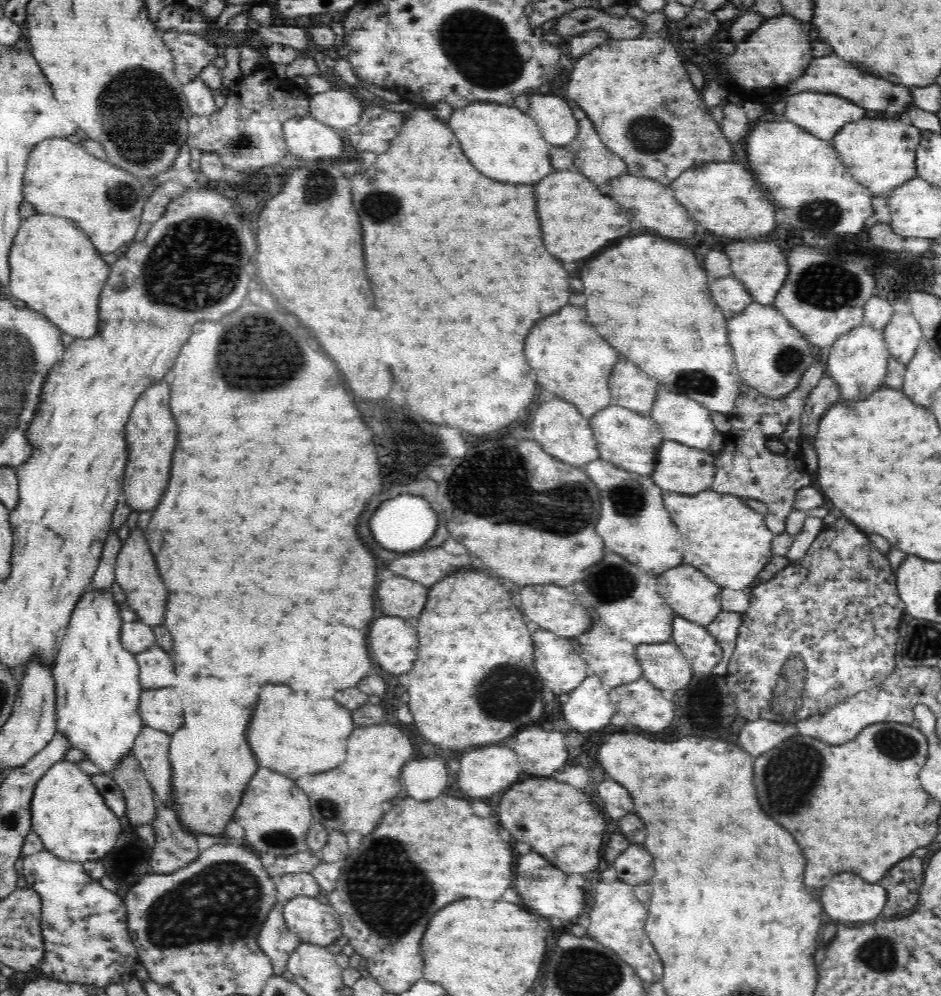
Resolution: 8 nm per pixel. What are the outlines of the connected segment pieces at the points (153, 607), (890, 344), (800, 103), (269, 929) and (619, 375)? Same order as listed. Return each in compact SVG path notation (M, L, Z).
M137 526L129 537L122 543L116 556L114 566L114 578L124 593L130 609L135 612L137 619L150 627L160 626L164 624L164 612L166 612L166 586L162 584L158 570L156 570L156 562L154 556L146 544L146 536L144 531L140 532Z
M893 313L892 316L890 316L890 320L888 320L888 324L882 328L882 335L884 335L884 341L886 341L886 346L891 356L905 365L912 360L918 344L924 342L920 323L913 314L900 316L897 313Z
M806 91L790 95L786 94L786 98L786 112L782 119L798 125L813 136L828 142L832 142L844 125L854 123L866 117L866 111L861 105L854 104L841 96Z
M282 901L276 902L256 934L258 946L270 958L273 974L278 976L286 972L286 962L290 960L290 954L302 943L300 937L286 925L282 906Z
M620 358L612 369L607 386L612 404L650 416L660 383L630 360Z

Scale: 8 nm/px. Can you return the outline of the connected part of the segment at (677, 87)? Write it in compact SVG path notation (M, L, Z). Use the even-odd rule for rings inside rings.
M662 10L658 12L652 12L647 14L645 18L645 25L640 38L628 39L628 40L614 40L608 39L600 46L592 48L586 55L586 58L582 58L580 62L576 62L572 74L570 74L570 82L568 82L568 96L574 100L580 107L580 109L587 114L587 118L593 123L595 129L598 131L598 135L602 142L611 150L612 153L618 155L626 164L628 174L638 177L646 177L648 179L662 182L662 184L670 184L672 180L676 180L678 176L682 175L687 168L694 166L694 164L706 164L711 161L731 161L736 160L736 154L734 153L734 146L723 135L722 129L718 122L715 122L711 118L710 107L704 103L701 91L694 87L688 71L684 67L685 62L682 59L682 55L678 52L678 44L672 40L671 23Z

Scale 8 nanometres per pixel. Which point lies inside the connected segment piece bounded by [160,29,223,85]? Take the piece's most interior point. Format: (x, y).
(191, 53)

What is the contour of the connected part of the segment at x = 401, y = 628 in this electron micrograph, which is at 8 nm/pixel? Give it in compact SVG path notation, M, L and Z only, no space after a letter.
M376 618L368 634L368 652L390 674L406 674L418 658L418 636L404 618Z

